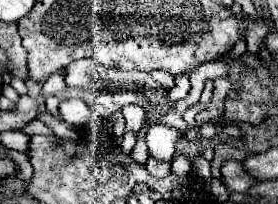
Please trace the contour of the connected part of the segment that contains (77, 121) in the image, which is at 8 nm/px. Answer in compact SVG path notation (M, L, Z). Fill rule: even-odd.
M82 99L62 101L60 103L60 115L62 115L62 121L66 121L70 125L76 125L76 127L84 127L94 119L88 103L82 101Z

